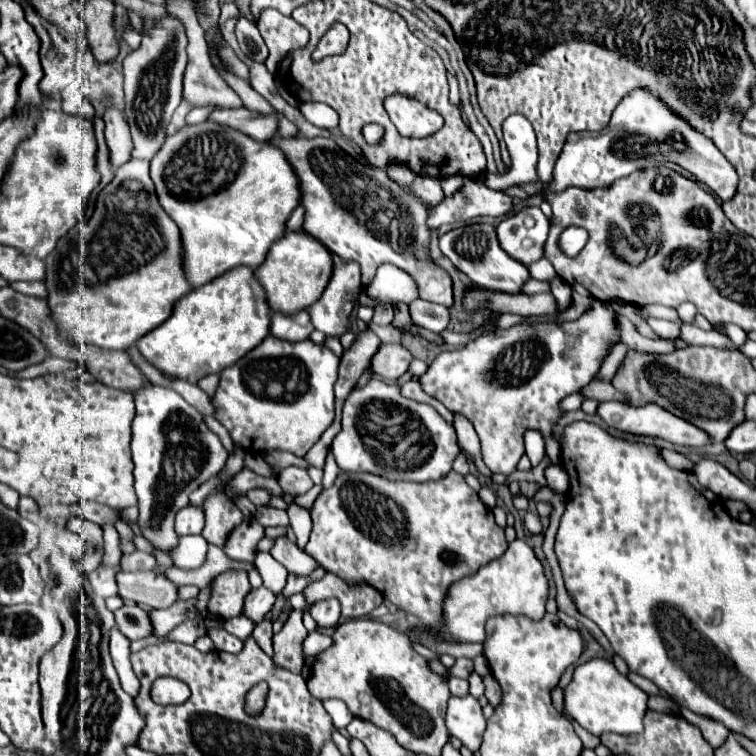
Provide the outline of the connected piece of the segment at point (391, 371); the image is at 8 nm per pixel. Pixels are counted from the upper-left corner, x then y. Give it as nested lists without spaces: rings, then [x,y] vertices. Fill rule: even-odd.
[[[388,343],[388,345],[380,345],[380,349],[370,361],[370,367],[384,381],[394,381],[408,371],[410,361],[412,355],[408,349],[404,349],[400,343]]]

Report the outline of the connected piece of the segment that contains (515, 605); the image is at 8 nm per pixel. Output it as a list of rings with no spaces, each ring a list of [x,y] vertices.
[[[514,539],[508,551],[484,565],[476,575],[454,583],[444,601],[444,627],[440,633],[432,633],[438,639],[454,643],[482,643],[486,639],[486,621],[496,615],[526,615],[530,619],[540,619],[546,613],[548,601],[548,579],[544,575],[542,563],[536,559],[532,547]]]

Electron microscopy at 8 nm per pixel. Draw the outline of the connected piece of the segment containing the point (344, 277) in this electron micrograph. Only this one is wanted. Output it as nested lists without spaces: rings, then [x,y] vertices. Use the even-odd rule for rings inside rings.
[[[332,253],[334,277],[322,297],[308,307],[312,323],[328,337],[342,337],[350,329],[350,315],[360,295],[360,267],[354,261],[344,263]]]

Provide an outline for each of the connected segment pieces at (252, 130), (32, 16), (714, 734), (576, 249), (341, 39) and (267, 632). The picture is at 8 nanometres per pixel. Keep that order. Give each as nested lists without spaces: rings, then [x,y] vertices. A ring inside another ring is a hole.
[[[246,107],[240,109],[216,109],[208,117],[214,123],[228,125],[240,129],[242,133],[250,135],[256,141],[270,141],[278,133],[278,117],[276,115],[262,115],[252,113]]]
[[[22,1],[22,9],[26,13],[26,21],[36,29],[42,41],[40,61],[44,77],[40,81],[40,91],[48,99],[60,99],[60,91],[76,77],[74,63],[80,53],[76,41],[68,31],[40,17],[40,13],[28,1]]]
[[[682,709],[680,715],[682,715],[684,719],[688,719],[692,725],[696,725],[696,727],[702,731],[704,739],[706,739],[714,749],[720,747],[720,745],[726,741],[726,737],[730,735],[730,731],[728,731],[720,721],[706,719],[706,717],[698,717],[698,715],[694,715],[694,713],[688,713],[688,709]]]
[[[568,227],[564,233],[562,233],[562,237],[560,237],[560,249],[566,253],[566,255],[570,255],[570,257],[574,257],[574,255],[578,255],[580,253],[580,249],[586,245],[586,231],[584,229],[580,229],[580,227]]]
[[[336,22],[318,41],[312,53],[312,59],[324,59],[328,55],[338,55],[346,49],[346,45],[348,45],[348,29],[342,23]]]
[[[260,621],[254,631],[252,631],[252,637],[256,639],[256,643],[260,645],[260,649],[266,653],[266,655],[274,655],[272,653],[272,621]]]

